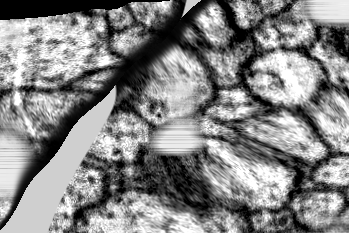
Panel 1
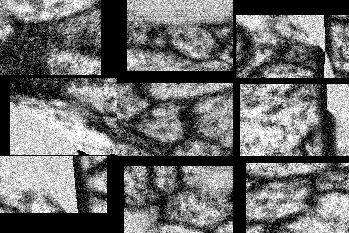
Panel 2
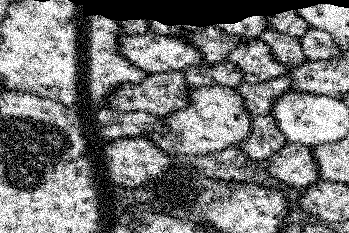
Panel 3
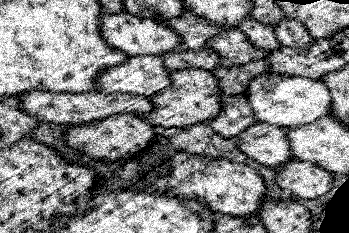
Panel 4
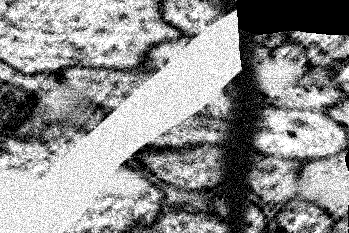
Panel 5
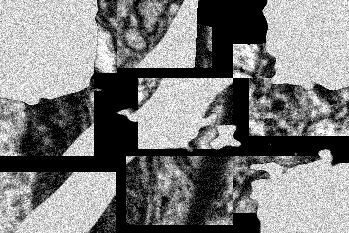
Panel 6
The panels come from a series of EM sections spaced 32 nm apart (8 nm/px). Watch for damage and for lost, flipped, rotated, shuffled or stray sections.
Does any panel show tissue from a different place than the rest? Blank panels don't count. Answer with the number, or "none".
6

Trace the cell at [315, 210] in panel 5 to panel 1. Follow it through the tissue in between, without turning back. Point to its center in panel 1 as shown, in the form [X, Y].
[344, 172]

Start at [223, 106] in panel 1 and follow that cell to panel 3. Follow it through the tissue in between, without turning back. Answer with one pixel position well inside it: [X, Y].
[266, 138]

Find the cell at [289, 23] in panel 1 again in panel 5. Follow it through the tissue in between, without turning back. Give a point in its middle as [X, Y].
[308, 93]

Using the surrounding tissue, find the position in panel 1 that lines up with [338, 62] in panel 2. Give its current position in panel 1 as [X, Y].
[118, 155]

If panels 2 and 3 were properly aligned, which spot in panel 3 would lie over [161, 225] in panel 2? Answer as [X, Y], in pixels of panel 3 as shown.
[284, 95]

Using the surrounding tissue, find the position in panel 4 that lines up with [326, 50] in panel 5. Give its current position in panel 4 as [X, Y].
[325, 24]

